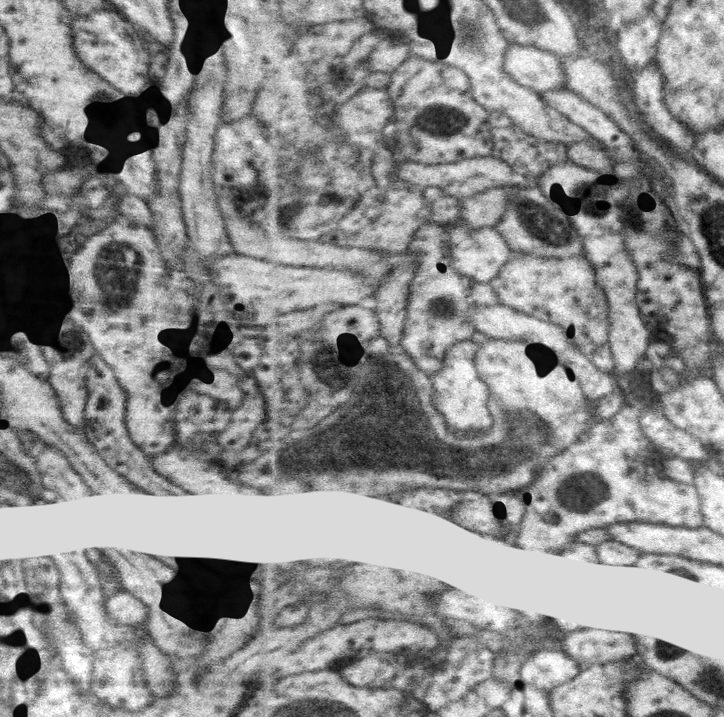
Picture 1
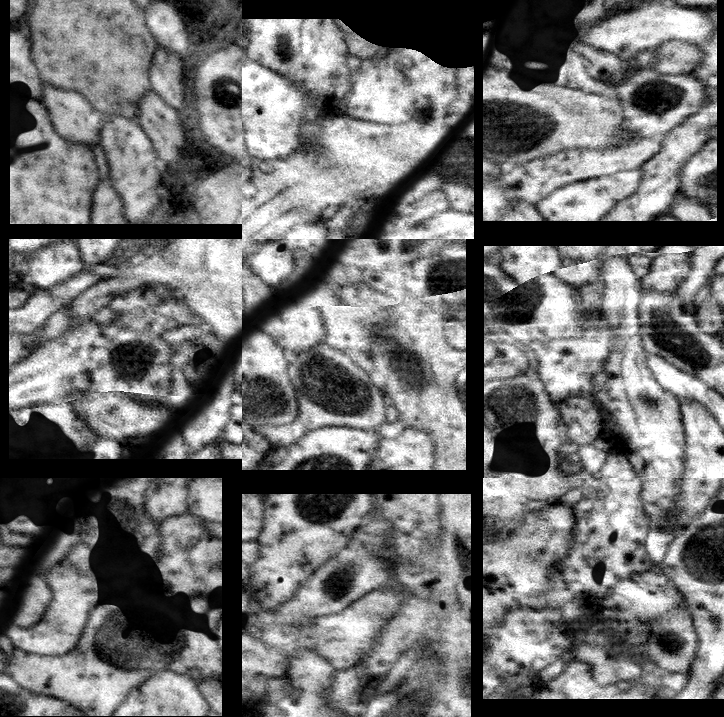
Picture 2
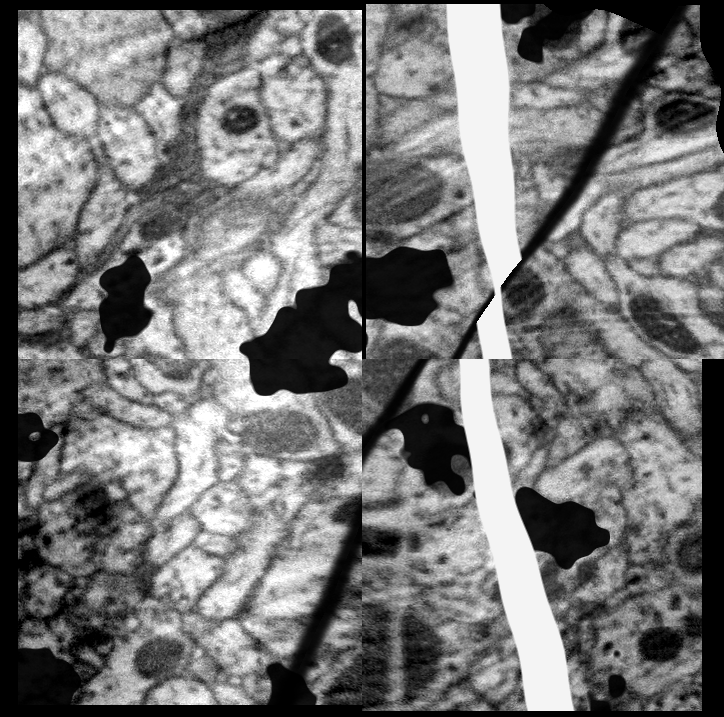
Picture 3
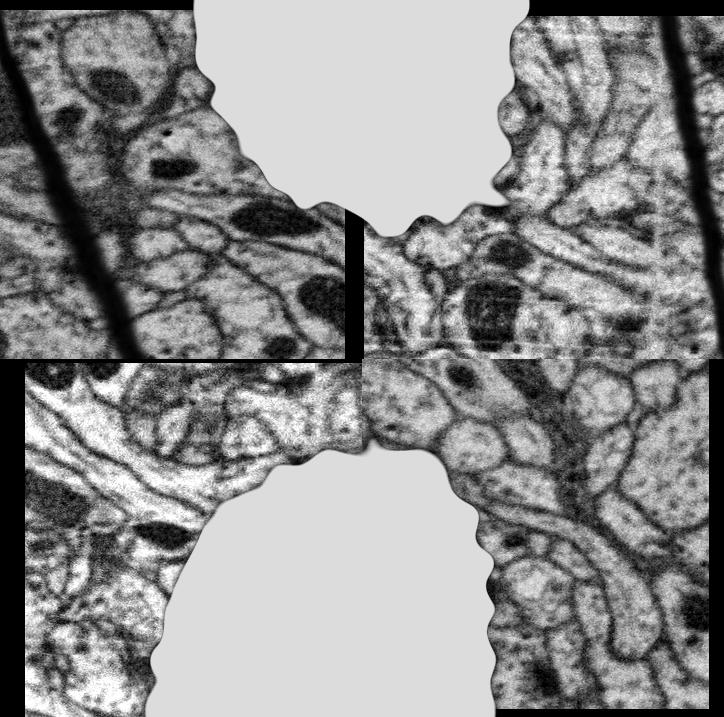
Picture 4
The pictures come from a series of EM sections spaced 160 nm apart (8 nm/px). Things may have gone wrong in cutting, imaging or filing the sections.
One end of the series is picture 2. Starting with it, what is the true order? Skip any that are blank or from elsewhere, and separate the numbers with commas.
2, 3, 4, 1

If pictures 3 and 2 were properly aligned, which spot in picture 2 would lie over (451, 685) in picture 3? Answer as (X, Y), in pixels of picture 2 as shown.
(506, 655)

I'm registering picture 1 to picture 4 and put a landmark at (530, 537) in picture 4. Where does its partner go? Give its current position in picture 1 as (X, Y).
(564, 154)

